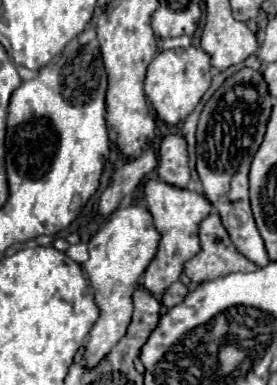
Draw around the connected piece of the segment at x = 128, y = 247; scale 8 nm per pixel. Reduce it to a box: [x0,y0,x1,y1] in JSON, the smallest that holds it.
[82,203,160,369]

